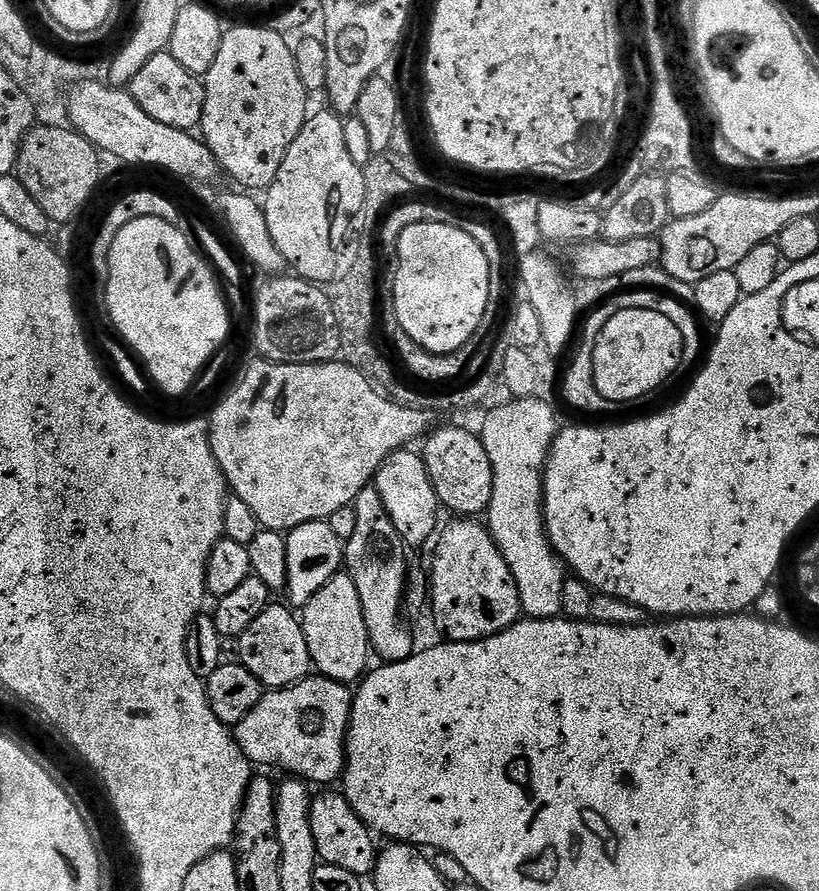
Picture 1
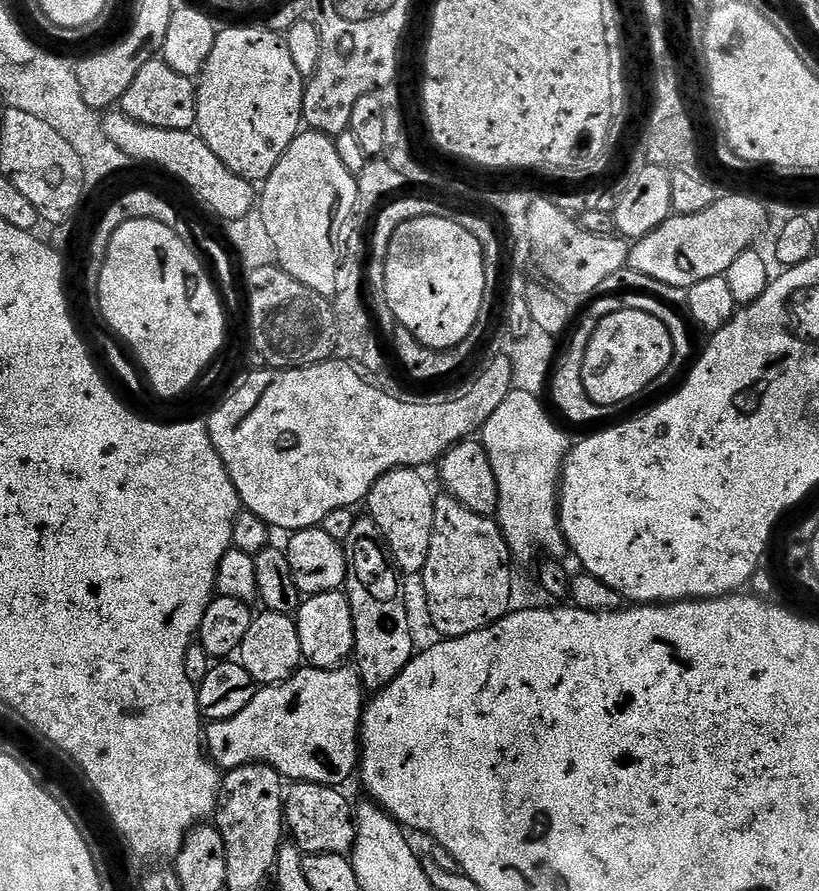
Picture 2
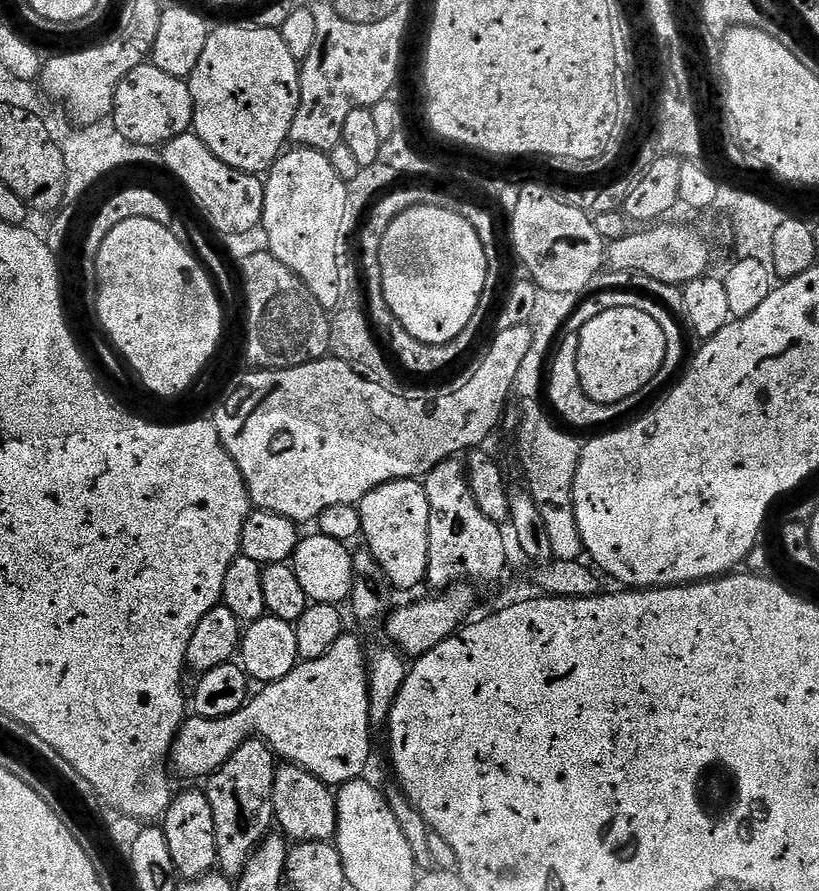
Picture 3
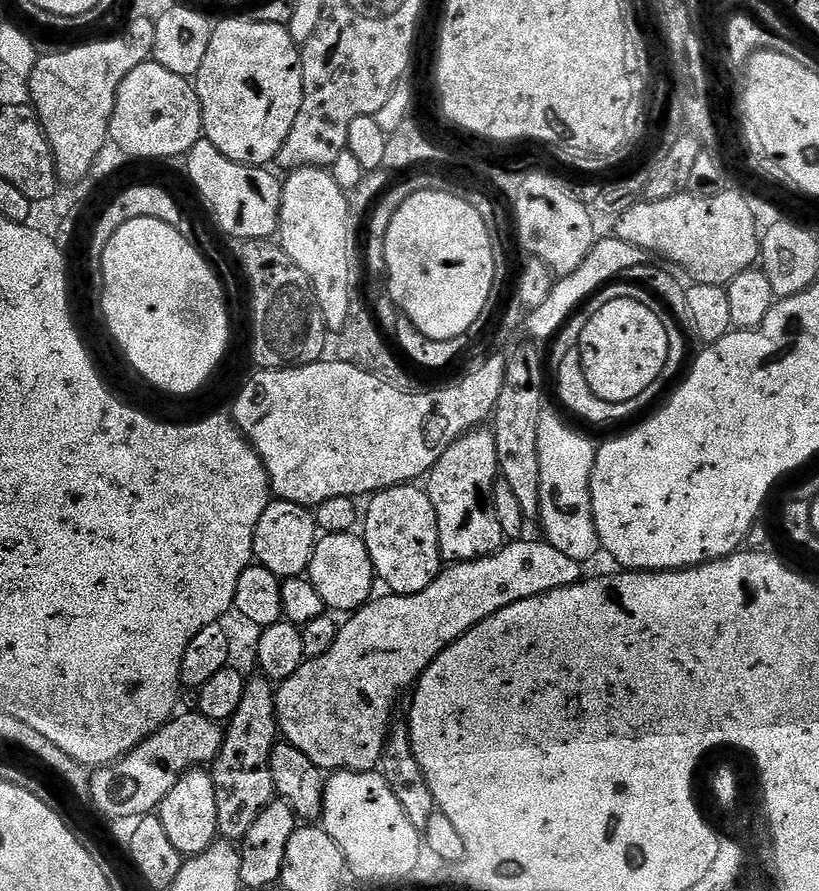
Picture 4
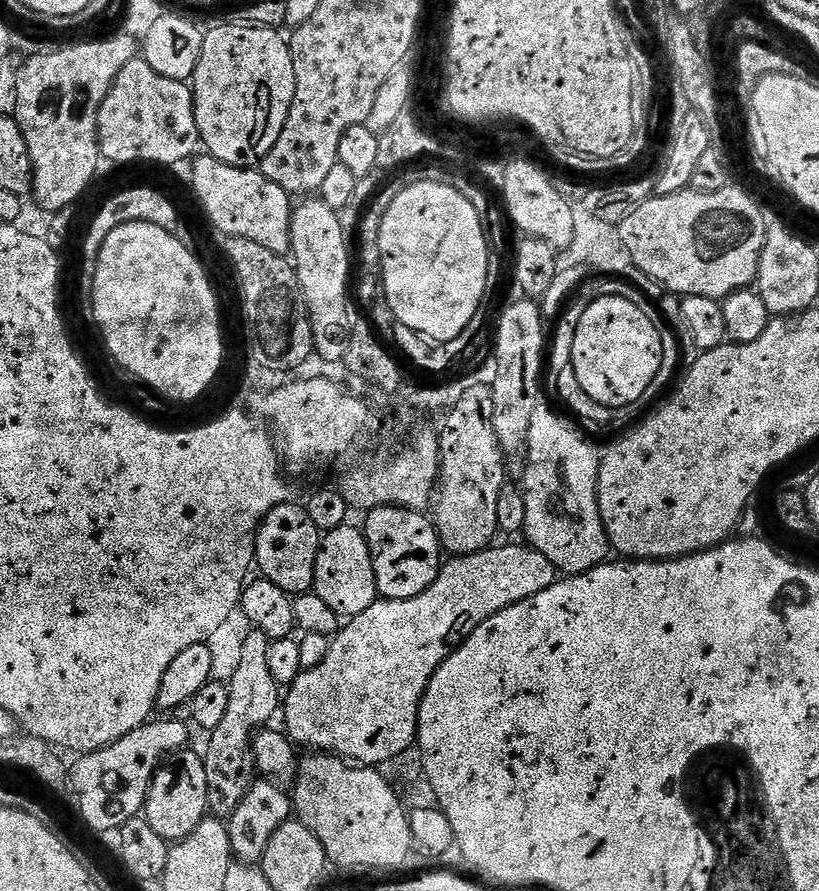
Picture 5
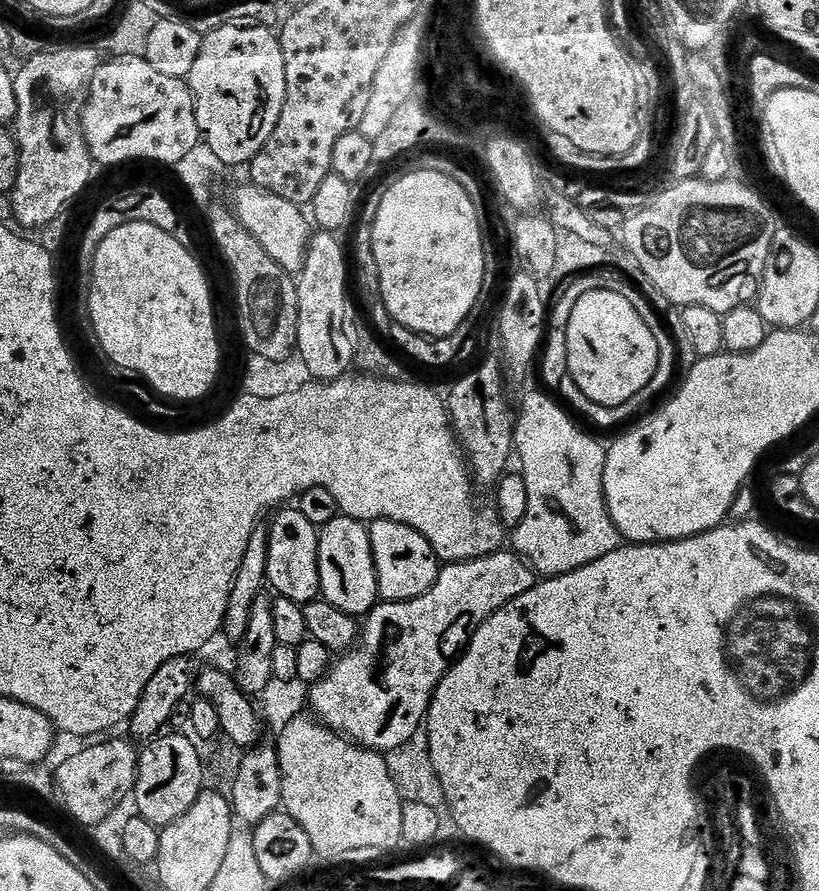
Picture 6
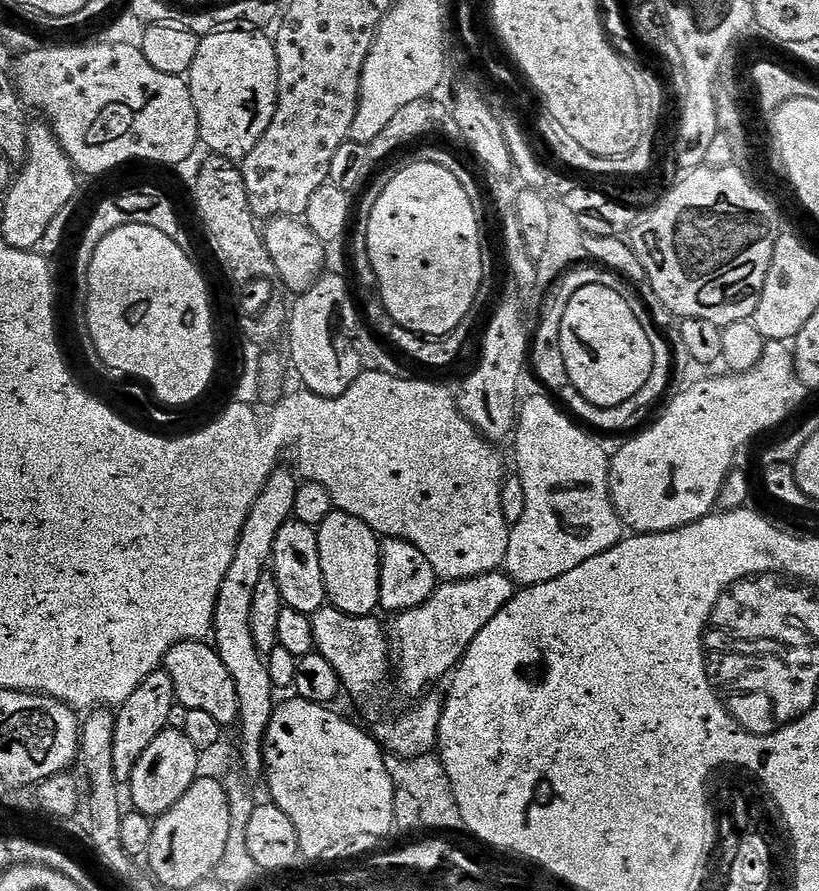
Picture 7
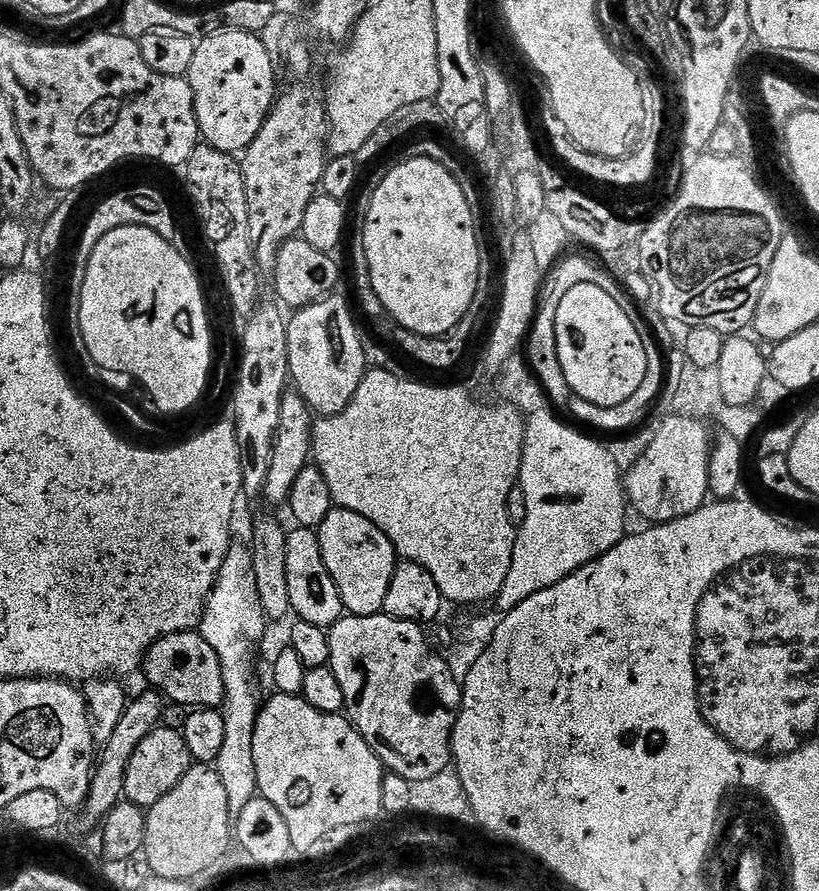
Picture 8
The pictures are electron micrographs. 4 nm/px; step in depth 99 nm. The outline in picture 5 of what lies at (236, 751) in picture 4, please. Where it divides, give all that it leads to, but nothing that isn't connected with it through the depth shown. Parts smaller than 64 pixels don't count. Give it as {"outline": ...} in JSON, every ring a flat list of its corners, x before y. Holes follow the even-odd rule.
{"outline":[[255,630,249,631,249,636,240,644,240,653,236,656,236,669,232,672,232,678,228,680,230,690,229,709,222,718,221,725,209,733,208,752,203,753,204,765,206,766,206,786,209,811,218,818,231,816,246,790,258,778,255,756,252,753,252,739,258,729,265,727,271,717,277,715,282,704,281,685,274,682,274,674,270,670,270,646,272,641,266,638,266,634]]}

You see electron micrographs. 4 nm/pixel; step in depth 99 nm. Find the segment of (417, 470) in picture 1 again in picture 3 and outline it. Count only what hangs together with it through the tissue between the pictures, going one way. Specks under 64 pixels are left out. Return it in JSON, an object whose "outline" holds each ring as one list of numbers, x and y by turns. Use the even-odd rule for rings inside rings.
{"outline":[[419,479,395,480,370,490,358,505,362,518,362,540,368,543,367,551,376,562,377,569,396,588,416,588,428,579,428,555,430,554,430,501]]}

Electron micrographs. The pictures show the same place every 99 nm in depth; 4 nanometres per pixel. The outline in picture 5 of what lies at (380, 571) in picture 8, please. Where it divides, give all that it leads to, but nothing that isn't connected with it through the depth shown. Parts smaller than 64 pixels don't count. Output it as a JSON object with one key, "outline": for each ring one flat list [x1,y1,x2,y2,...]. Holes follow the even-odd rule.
{"outline":[[359,527,336,528,321,539,320,553,316,559,314,592,326,602,340,618,362,614,378,598,372,555,363,531]]}

